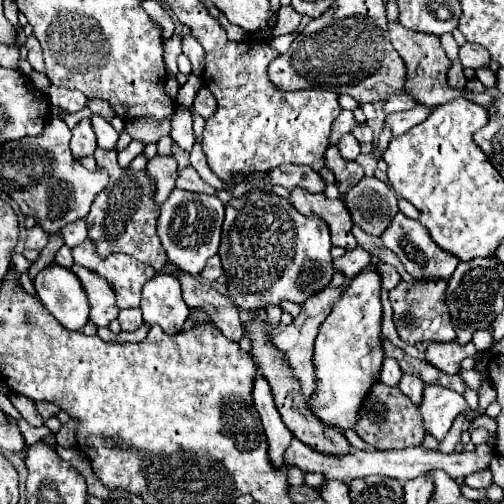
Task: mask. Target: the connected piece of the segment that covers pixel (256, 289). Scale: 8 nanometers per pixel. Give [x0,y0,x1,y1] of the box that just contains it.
[218,190,334,312]

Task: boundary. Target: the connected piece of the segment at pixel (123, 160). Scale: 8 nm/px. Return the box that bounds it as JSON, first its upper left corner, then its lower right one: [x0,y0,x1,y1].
[118,140,144,166]

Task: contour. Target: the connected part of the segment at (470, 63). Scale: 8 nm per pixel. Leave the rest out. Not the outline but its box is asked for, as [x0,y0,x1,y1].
[460,42,490,68]

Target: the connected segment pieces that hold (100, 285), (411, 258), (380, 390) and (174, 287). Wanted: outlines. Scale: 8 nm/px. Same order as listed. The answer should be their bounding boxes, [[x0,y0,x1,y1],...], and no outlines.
[[70,264,118,326],[382,212,458,280],[356,382,426,450],[142,274,190,334]]

